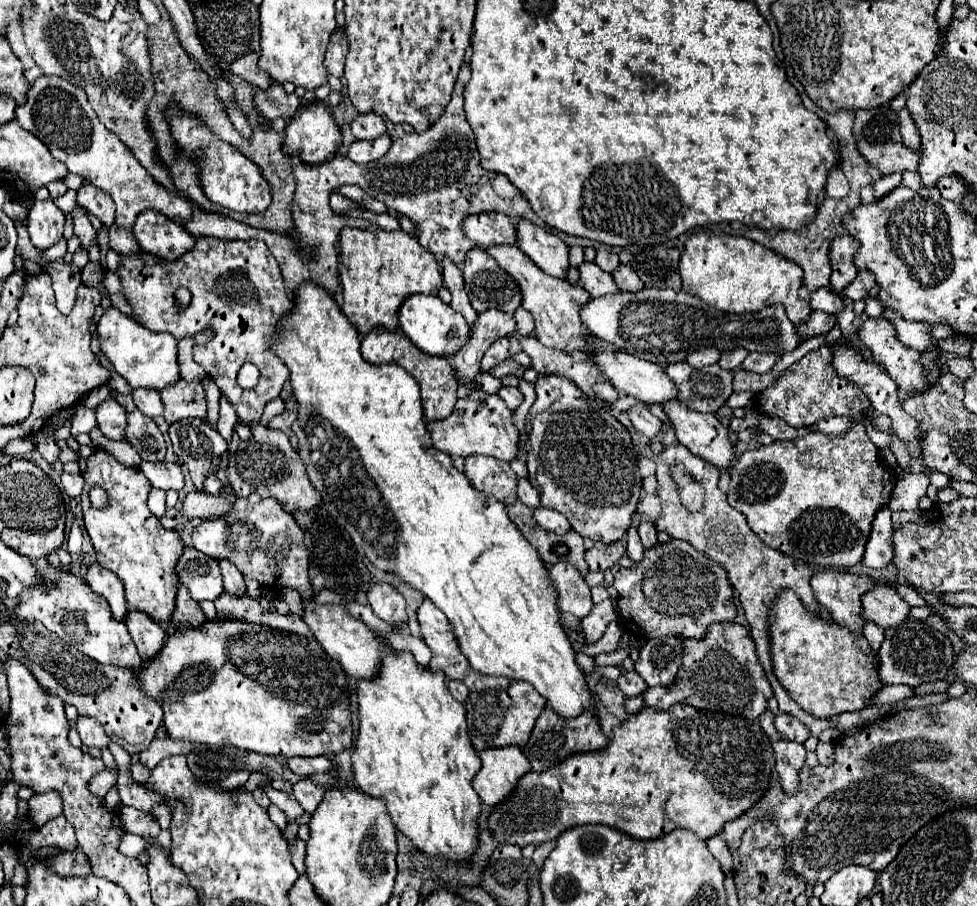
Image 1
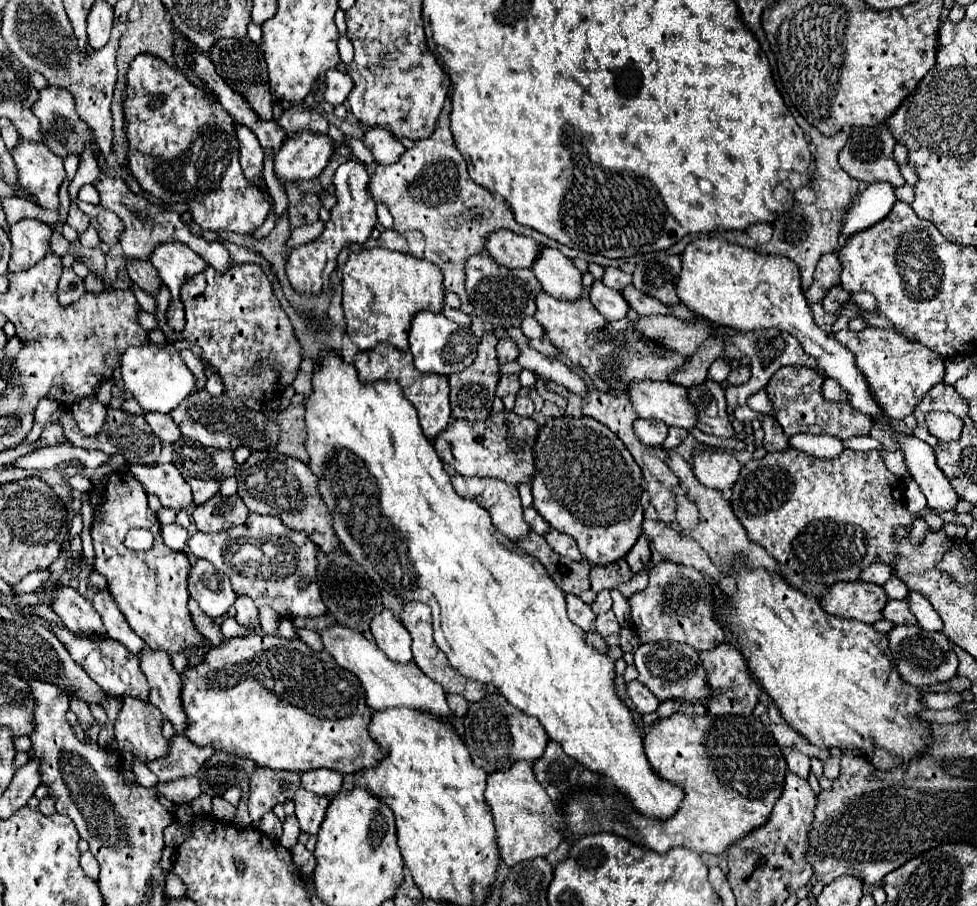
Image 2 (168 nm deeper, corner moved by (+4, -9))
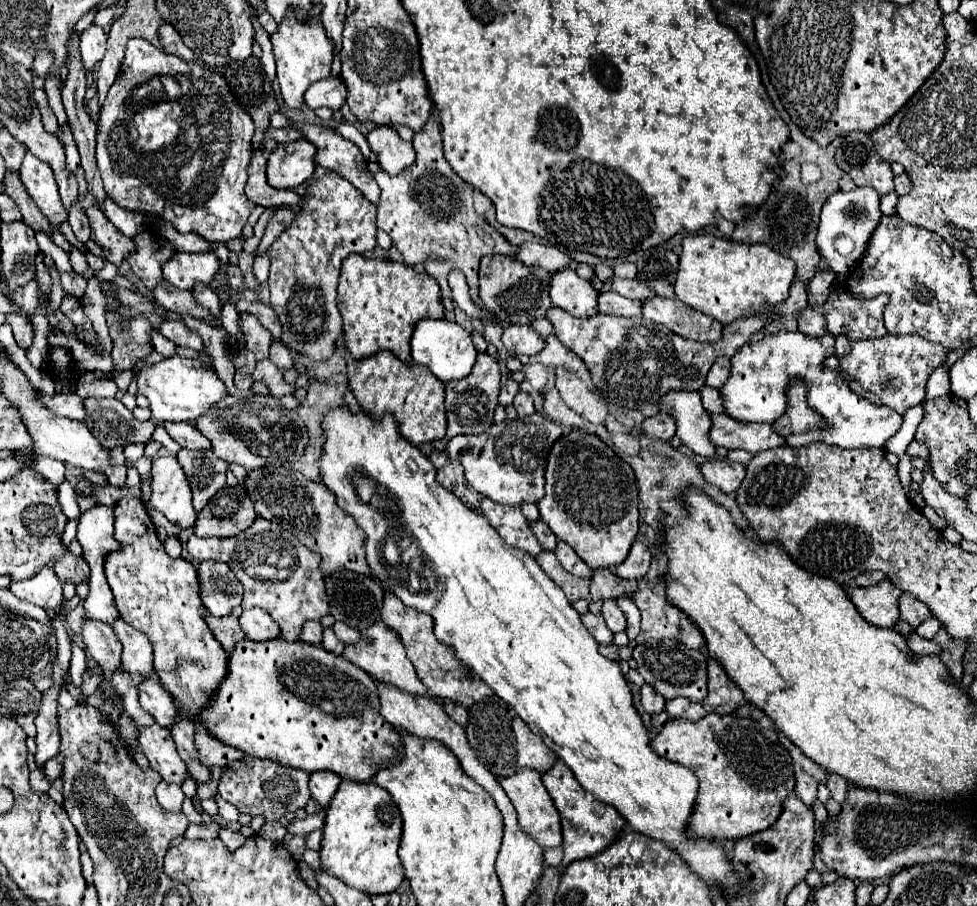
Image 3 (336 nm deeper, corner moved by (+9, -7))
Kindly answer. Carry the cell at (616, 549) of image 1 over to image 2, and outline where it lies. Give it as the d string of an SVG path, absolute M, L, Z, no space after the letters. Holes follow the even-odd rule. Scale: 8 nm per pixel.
M617 560L609 566L595 566L591 570L591 590L599 594L601 590L615 590L619 584L629 582L633 572L627 568L625 560Z

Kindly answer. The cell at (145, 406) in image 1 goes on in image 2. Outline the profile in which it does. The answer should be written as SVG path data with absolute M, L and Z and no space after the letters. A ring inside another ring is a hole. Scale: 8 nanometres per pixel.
M147 412L145 420L153 428L153 432L165 442L177 442L183 436L181 430L173 424L171 416L155 416L155 412Z

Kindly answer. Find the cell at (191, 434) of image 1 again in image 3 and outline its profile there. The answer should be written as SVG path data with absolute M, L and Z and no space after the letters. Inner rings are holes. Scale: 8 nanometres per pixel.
M180 448L176 454L194 494L194 508L200 512L206 502L226 484L228 462L222 462L214 450Z

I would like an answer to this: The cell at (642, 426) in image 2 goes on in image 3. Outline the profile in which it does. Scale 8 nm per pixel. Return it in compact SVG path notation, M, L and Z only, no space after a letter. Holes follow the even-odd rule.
M654 414L642 422L644 434L656 440L670 440L676 434L676 424L666 414Z

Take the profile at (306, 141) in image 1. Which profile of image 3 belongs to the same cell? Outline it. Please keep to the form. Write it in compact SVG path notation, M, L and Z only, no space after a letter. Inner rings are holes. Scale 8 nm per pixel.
M300 138L292 144L278 144L268 156L268 184L280 190L292 190L312 178L316 168L314 144Z

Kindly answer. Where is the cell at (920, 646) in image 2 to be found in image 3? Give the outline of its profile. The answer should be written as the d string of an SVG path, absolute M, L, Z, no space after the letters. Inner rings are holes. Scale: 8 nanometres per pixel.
M910 632L906 636L906 642L908 642L908 648L918 656L938 656L940 654L940 646L934 640L926 640L918 636L916 632Z

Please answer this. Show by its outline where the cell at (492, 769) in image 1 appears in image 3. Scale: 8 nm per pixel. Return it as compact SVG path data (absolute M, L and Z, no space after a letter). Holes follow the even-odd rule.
M522 768L518 770L514 776L508 778L498 778L498 782L502 784L504 792L508 794L508 798L512 800L512 806L518 814L518 824L522 828L522 832L526 832L528 836L532 836L542 848L554 848L560 846L560 816L556 812L556 806L552 804L550 794L546 792L546 788L542 786L540 780L540 772L534 772L530 768Z

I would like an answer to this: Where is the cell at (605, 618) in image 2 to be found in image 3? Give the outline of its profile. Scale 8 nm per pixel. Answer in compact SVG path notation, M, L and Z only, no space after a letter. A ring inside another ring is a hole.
M608 598L604 604L602 604L602 618L606 622L606 626L612 630L612 632L622 632L626 628L626 618L624 614L618 610L618 606L614 604L612 598Z

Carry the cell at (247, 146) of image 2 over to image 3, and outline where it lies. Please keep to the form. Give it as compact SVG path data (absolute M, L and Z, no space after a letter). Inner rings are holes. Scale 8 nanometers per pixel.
M252 150L252 160L248 166L248 182L246 182L246 196L250 202L260 206L300 206L302 198L296 190L278 190L272 188L266 180L266 158L262 150Z

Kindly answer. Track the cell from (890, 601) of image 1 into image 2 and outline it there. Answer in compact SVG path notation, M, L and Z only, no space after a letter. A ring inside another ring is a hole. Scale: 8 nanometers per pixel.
M889 600L883 616L895 624L917 624L917 618L913 616L913 612L909 610L909 600Z

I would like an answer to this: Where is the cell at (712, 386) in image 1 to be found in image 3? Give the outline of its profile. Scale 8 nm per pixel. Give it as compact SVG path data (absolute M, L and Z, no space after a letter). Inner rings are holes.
M710 414L710 420L710 440L714 446L724 446L728 450L742 448L750 454L758 454L784 444L784 438L778 436L770 424L734 422L734 418L726 414Z

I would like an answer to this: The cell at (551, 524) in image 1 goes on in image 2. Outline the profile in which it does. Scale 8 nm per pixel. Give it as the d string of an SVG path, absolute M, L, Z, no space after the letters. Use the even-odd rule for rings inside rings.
M549 530L549 532L545 534L545 540L547 540L547 544L549 544L557 554L567 556L567 558L571 558L571 560L583 560L583 556L581 556L581 552L579 552L575 540L571 540L571 536L561 534L561 532L557 532L557 530Z

